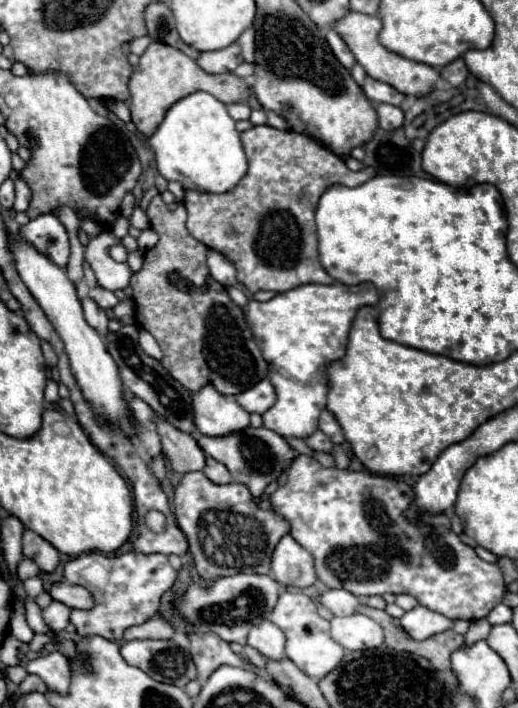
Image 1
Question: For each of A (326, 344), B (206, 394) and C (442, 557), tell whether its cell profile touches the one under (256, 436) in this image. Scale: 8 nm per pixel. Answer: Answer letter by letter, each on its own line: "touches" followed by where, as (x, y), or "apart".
A: touches (274, 431)
B: touches (223, 435)
C: touches (289, 467)

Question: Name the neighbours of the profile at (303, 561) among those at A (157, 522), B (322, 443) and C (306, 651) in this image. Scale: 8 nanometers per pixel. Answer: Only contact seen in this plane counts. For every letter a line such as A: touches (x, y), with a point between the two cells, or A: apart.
A: apart
B: apart
C: touches (294, 589)

